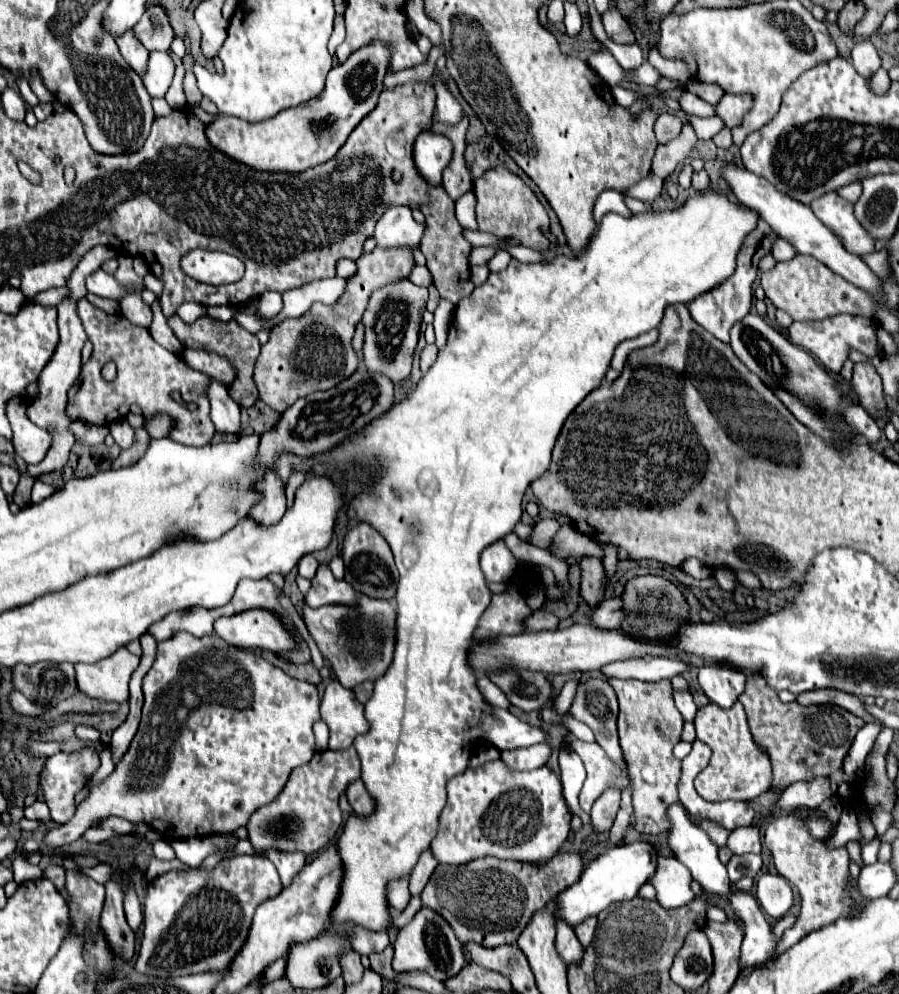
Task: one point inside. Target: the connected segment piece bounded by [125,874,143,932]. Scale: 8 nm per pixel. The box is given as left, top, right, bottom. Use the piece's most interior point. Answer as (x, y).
(133, 909)

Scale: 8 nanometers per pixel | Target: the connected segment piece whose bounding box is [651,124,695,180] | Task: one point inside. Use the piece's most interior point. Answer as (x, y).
(669, 156)

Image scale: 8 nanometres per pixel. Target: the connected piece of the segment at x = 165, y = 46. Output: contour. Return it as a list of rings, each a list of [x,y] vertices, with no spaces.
[[[153,4],[145,10],[143,18],[133,26],[133,32],[149,52],[153,50],[167,52],[175,38],[169,14],[159,4]]]

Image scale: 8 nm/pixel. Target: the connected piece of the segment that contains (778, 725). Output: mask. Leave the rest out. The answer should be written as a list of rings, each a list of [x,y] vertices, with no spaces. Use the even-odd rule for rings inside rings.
[[[747,676],[747,686],[739,696],[739,702],[745,706],[755,740],[769,752],[773,764],[773,786],[785,788],[797,780],[827,776],[831,780],[833,794],[837,794],[841,800],[851,794],[853,780],[841,772],[841,764],[855,740],[855,734],[865,726],[865,720],[859,720],[859,716],[831,704],[785,704],[777,698],[773,688],[767,688],[767,682],[761,676]]]

